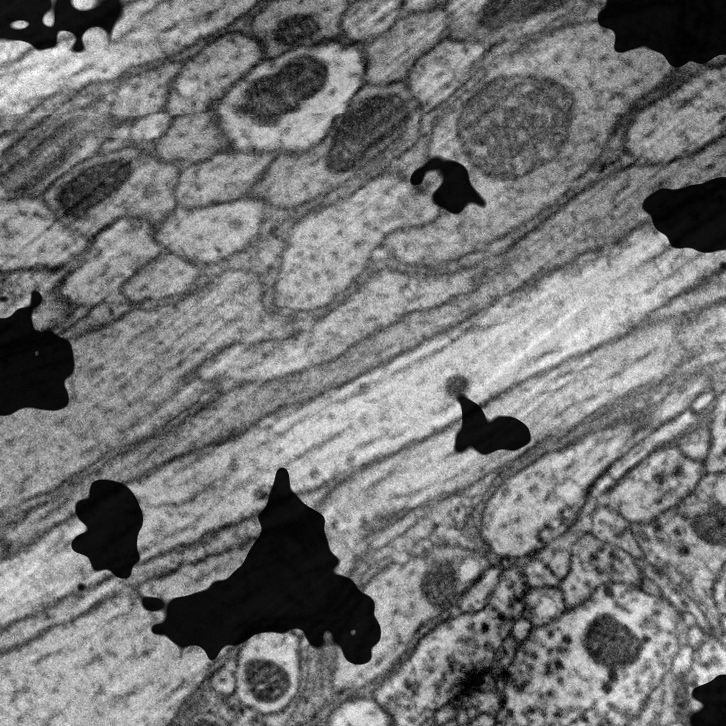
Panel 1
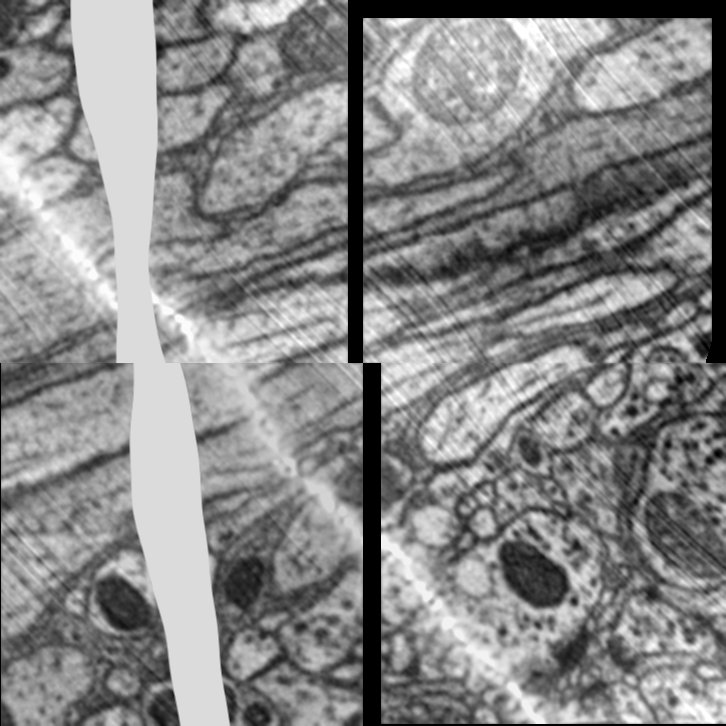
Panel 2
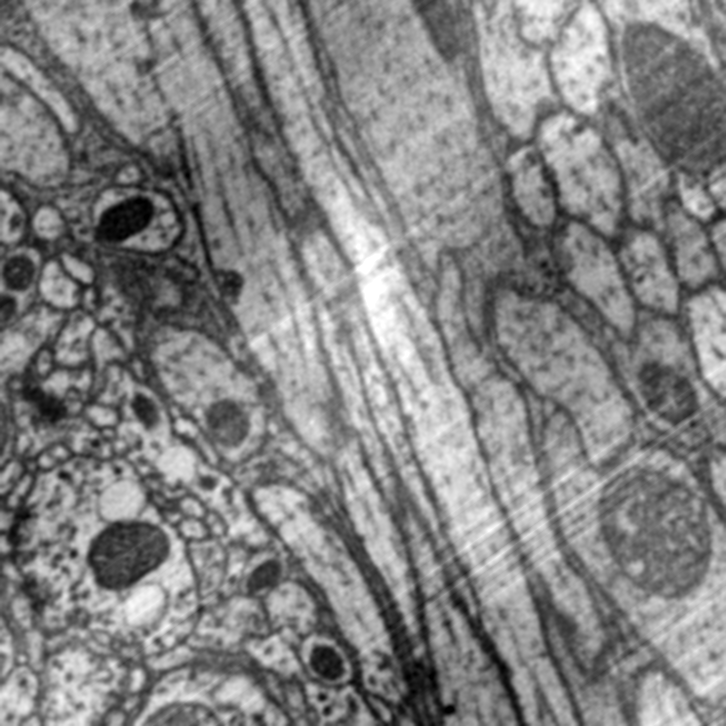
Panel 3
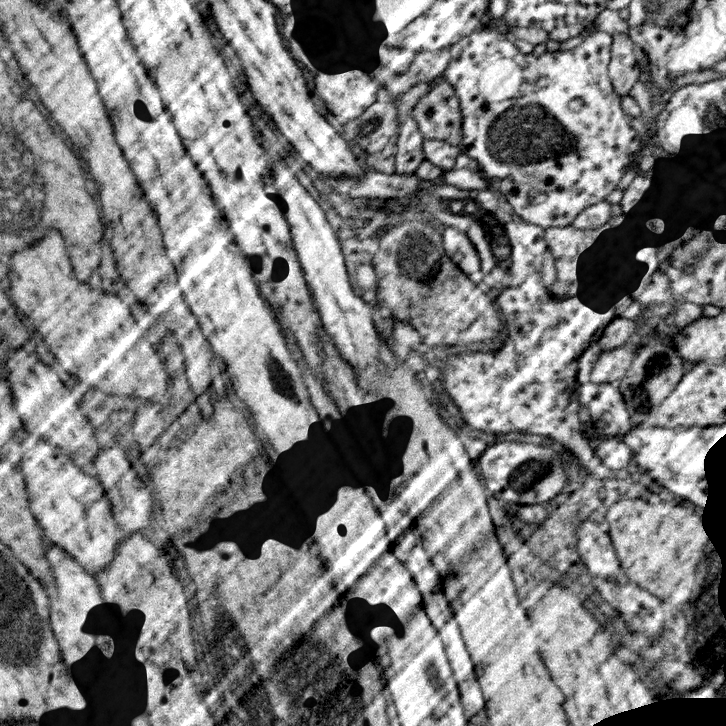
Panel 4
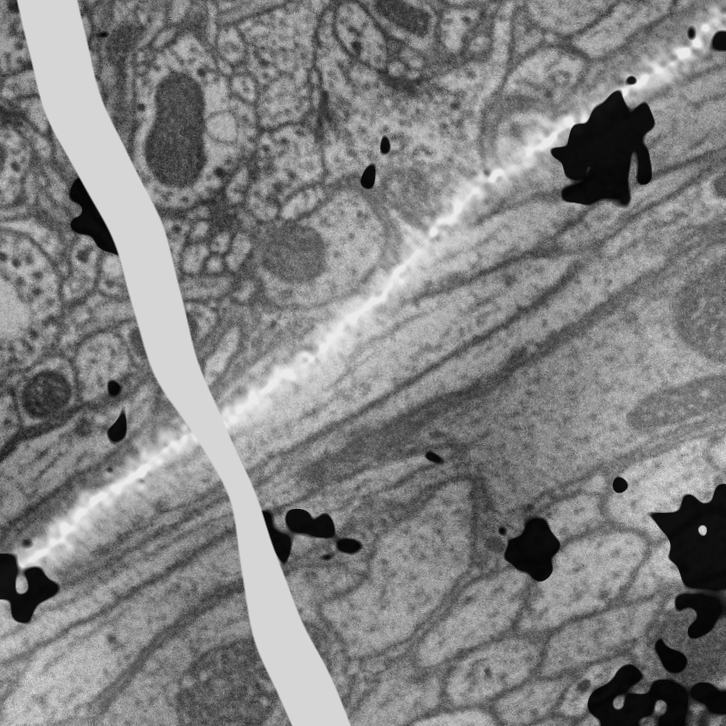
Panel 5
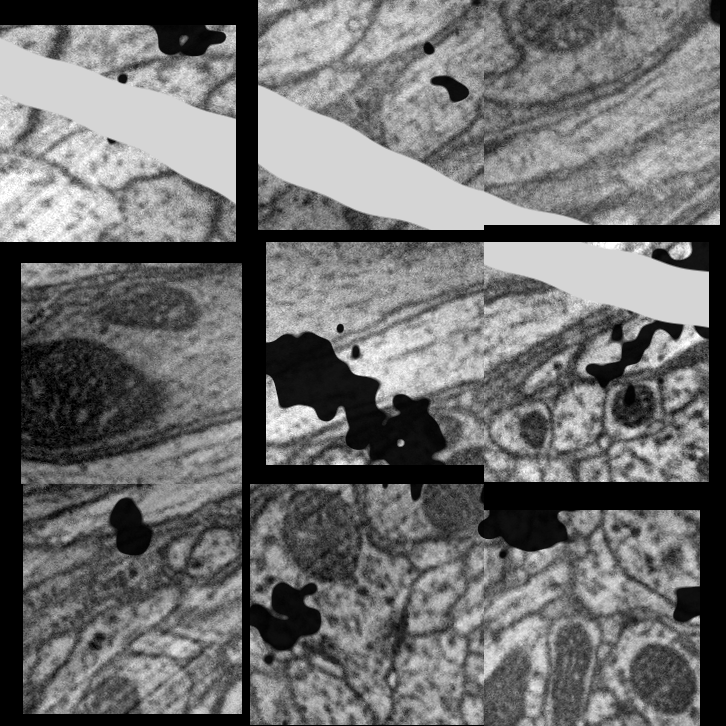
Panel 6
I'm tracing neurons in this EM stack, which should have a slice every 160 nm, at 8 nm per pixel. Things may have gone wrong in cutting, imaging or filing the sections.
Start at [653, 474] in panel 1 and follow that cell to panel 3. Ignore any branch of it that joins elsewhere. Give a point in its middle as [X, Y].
[290, 603]

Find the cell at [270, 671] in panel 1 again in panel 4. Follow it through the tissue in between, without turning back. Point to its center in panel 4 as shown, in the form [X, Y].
[529, 475]

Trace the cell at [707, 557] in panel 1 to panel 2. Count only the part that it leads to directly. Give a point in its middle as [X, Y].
[589, 483]

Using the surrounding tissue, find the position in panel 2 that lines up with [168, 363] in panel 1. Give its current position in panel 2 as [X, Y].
[59, 284]

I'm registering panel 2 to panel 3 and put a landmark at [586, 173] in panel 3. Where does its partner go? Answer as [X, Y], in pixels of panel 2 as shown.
[49, 112]

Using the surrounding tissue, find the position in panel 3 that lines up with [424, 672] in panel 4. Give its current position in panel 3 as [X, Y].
[258, 17]

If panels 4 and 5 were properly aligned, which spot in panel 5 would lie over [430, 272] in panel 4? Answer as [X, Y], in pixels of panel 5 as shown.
[319, 236]

